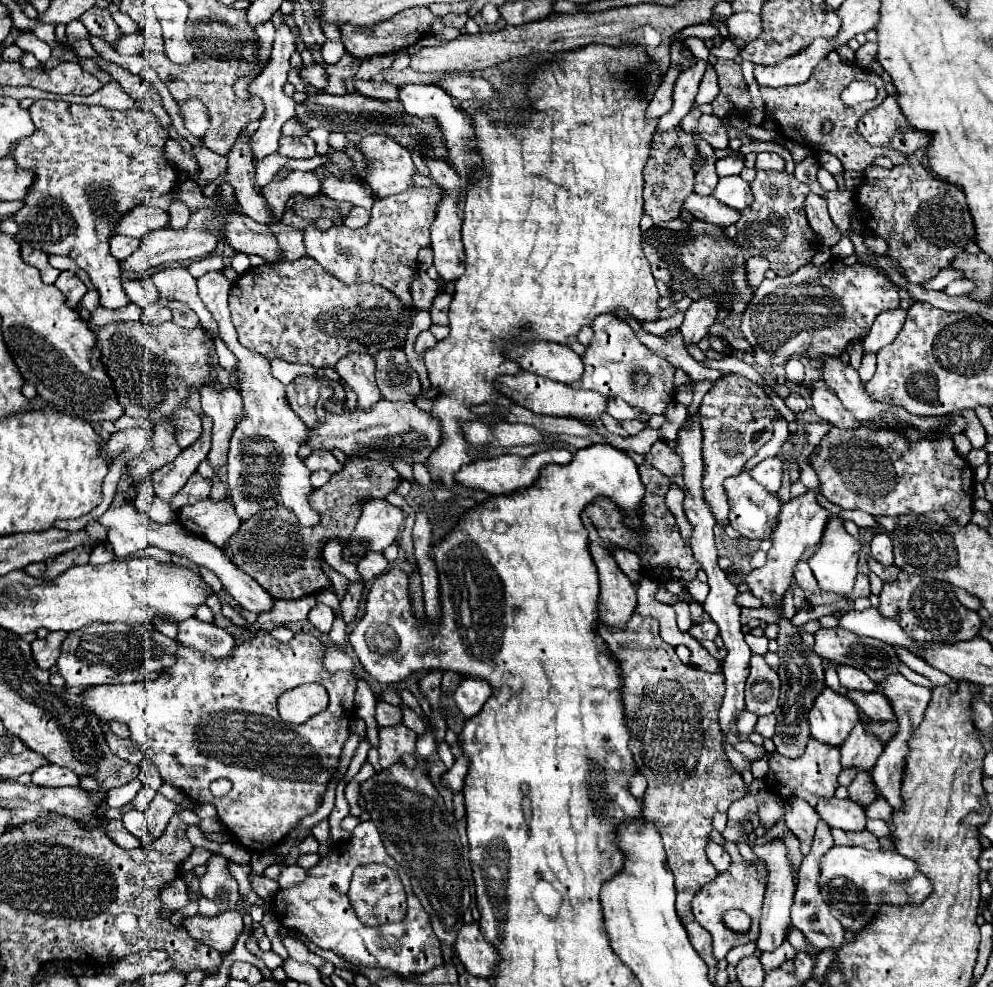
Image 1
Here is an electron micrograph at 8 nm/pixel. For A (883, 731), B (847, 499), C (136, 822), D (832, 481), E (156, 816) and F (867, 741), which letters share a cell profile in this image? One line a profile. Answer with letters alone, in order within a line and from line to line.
A
B D
C
E
F

